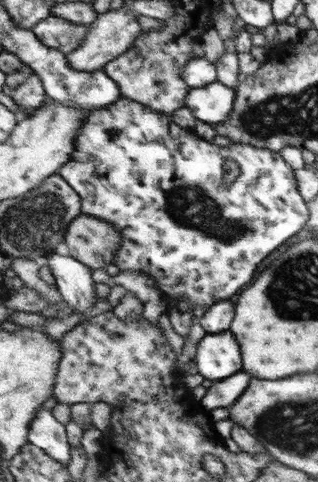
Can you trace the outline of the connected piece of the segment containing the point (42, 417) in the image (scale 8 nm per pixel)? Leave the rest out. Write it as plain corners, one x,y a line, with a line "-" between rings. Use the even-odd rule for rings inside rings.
44,404
30,427
30,443
41,447
53,460
63,465
71,461
71,445
67,441
65,425
51,414
51,406

